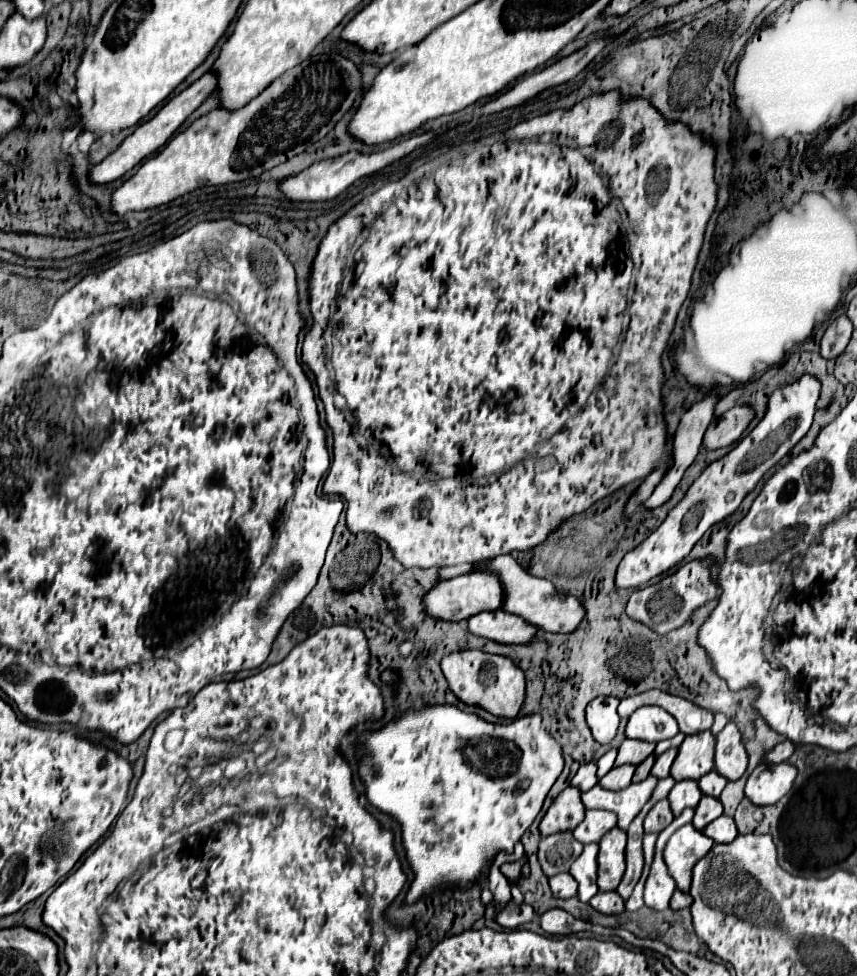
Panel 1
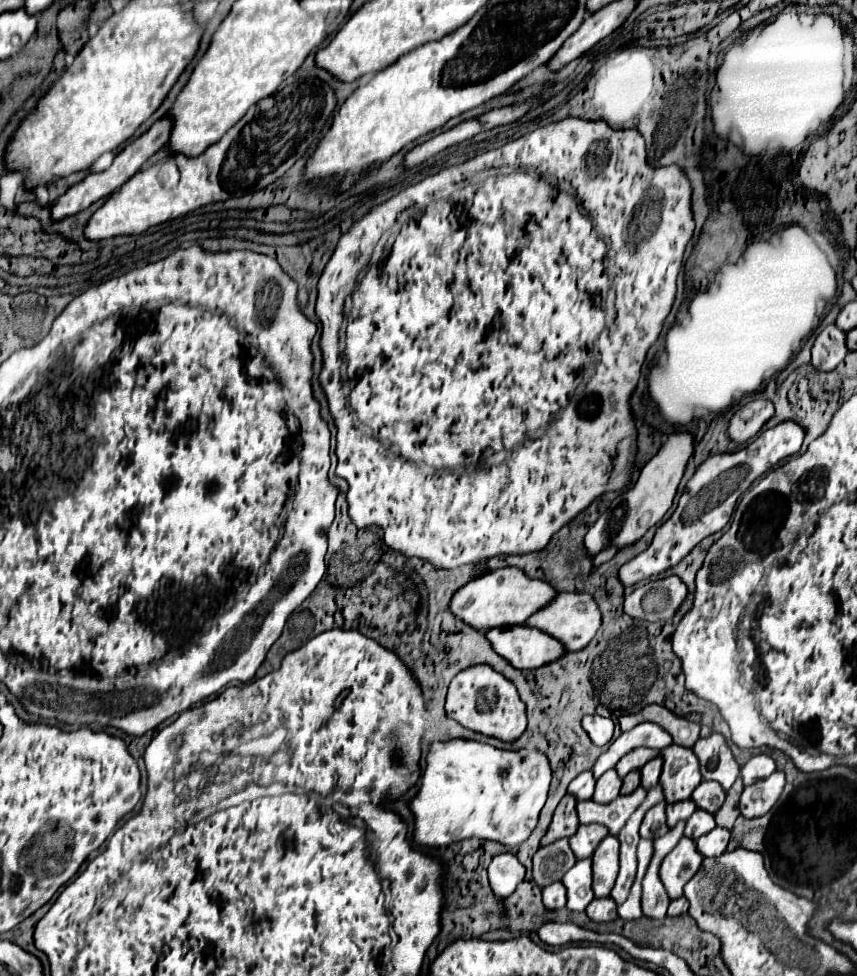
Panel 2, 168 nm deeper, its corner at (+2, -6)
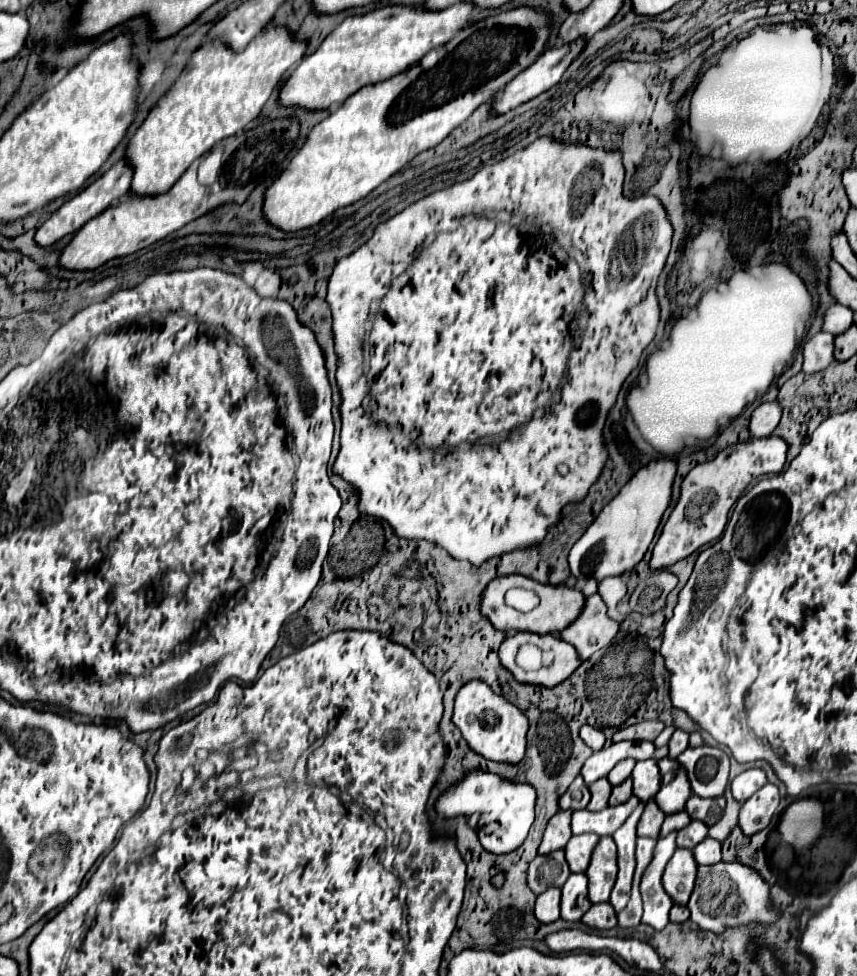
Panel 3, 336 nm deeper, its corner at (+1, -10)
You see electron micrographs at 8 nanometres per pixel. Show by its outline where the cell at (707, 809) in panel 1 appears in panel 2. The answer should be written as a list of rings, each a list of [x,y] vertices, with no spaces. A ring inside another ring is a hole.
[[[697,809],[697,811],[687,819],[685,835],[689,835],[691,839],[699,839],[701,835],[709,833],[713,827],[715,827],[713,815],[707,813],[707,811],[703,811],[703,809]]]

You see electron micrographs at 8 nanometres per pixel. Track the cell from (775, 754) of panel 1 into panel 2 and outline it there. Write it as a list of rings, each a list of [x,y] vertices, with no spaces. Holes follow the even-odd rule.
[[[755,755],[753,759],[749,759],[743,767],[741,767],[741,779],[743,785],[753,785],[759,779],[769,777],[775,771],[775,761],[769,755]]]

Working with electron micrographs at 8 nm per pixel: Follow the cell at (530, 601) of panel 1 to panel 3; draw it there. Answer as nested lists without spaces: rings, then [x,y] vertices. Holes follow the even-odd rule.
[[[600,595],[586,597],[580,615],[558,635],[576,647],[580,659],[588,659],[598,649],[606,647],[618,633],[620,623],[606,615],[606,605]]]

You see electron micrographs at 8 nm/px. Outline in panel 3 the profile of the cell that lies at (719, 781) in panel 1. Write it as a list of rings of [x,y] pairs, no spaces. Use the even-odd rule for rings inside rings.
[[[692,795],[686,803],[686,811],[692,819],[704,821],[706,825],[714,825],[726,807],[726,799],[724,797],[714,797],[714,799],[706,799],[706,797],[698,797]]]

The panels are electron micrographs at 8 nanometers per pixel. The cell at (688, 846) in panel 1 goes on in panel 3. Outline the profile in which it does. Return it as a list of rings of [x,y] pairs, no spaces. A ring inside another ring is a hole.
[[[676,849],[672,859],[668,861],[662,877],[662,885],[676,905],[688,903],[696,881],[696,869],[698,863],[690,849]]]

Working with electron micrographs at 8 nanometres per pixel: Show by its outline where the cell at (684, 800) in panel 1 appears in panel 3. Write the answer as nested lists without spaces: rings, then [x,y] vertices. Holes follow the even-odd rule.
[[[686,811],[666,815],[666,821],[664,821],[664,825],[662,825],[662,835],[668,835],[670,831],[680,831],[680,829],[686,827],[688,823],[690,823],[690,815],[688,815]]]

